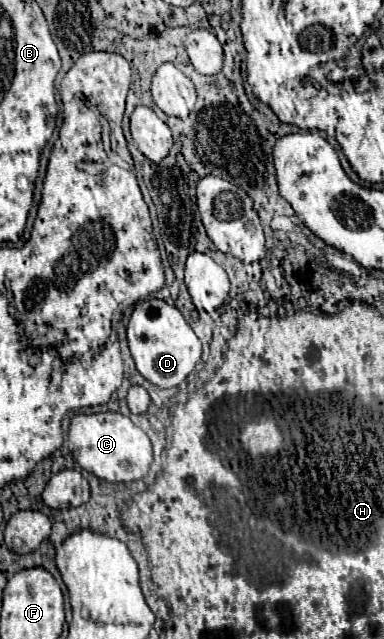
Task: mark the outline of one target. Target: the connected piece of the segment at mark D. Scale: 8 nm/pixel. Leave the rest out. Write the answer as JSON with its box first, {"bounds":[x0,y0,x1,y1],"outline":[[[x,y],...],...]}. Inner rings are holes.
{"bounds":[127,299,201,389],"outline":[[[147,299],[135,305],[135,311],[127,325],[129,351],[135,359],[137,371],[153,385],[169,389],[185,381],[201,359],[201,341],[185,321],[181,311],[167,305],[163,299]]]}

